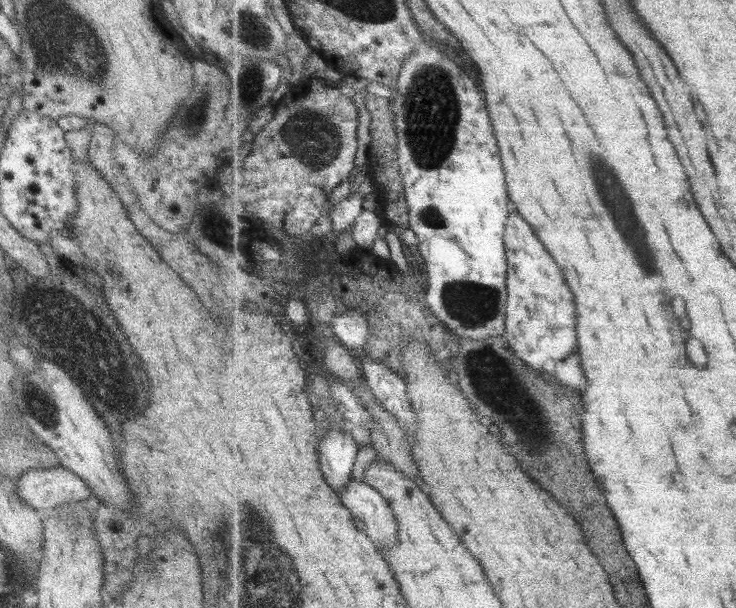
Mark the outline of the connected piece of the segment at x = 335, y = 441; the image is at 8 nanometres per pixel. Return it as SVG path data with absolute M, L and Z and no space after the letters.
M331 429L322 435L319 454L322 460L322 469L327 482L340 493L352 481L351 472L355 466L359 448L350 432L341 429Z

